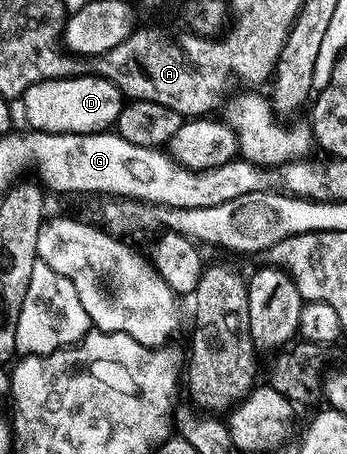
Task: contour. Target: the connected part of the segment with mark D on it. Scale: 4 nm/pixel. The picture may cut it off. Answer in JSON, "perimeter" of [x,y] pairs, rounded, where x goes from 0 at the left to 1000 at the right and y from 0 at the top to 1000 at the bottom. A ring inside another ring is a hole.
{"perimeter":[[[130,172],[75,194],[63,209],[69,260],[98,286],[135,295],[274,295],[331,280],[363,218],[337,189],[303,172]]]}

